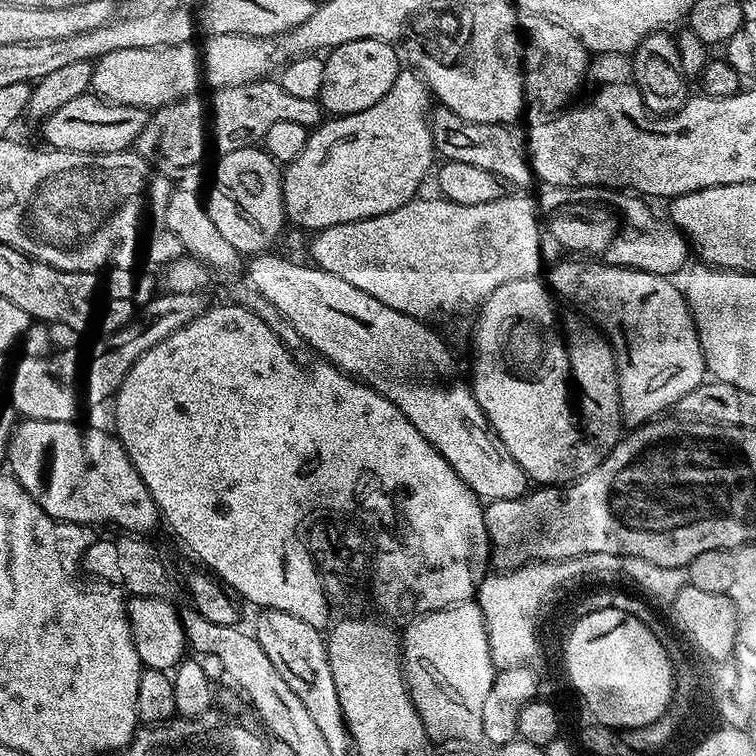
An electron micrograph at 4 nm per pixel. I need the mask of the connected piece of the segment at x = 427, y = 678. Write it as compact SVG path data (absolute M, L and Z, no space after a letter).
M475 602L456 604L453 608L443 608L411 621L402 632L402 655L408 693L411 694L414 706L426 726L429 740L433 742L441 740L444 746L453 742L460 746L479 745L484 740L482 710L498 671L492 665L490 642L480 605Z

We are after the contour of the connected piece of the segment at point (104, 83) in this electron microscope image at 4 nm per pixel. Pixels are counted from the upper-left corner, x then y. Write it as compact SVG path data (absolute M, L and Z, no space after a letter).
M169 44L167 48L114 50L95 61L90 88L101 100L109 100L112 104L155 110L197 91L199 60L192 46L178 44Z

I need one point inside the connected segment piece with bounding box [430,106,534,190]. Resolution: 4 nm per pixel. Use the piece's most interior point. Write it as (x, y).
(490, 147)

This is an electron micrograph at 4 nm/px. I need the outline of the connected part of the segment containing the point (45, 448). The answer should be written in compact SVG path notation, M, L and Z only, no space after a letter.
M21 419L13 427L12 437L8 440L7 471L20 483L22 490L26 490L26 494L30 494L30 498L34 498L34 502L38 502L42 506L42 510L46 510L46 514L50 514L55 520L65 520L67 524L82 524L85 526L117 524L118 527L124 528L120 530L128 534L152 534L148 532L154 531L156 523L159 525L162 520L160 507L154 502L150 490L146 490L146 482L142 482L134 462L130 462L130 458L122 446L122 442L111 431L103 432L100 428L83 428L82 425L83 423L80 422L42 422L41 420Z

